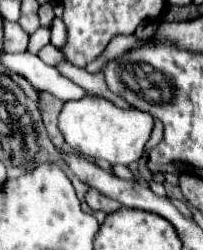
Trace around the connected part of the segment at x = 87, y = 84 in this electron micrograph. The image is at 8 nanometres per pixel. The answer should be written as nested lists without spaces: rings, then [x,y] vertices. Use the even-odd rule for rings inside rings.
[[[69,62],[60,63],[57,69],[63,76],[81,86],[88,93],[104,97],[120,108],[129,108],[129,104],[124,99],[108,89],[102,72],[90,74],[84,68],[78,68]]]

